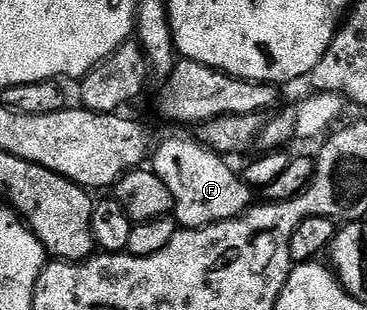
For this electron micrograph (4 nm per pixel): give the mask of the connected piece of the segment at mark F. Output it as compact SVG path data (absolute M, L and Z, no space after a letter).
M169 136L161 145L156 145L151 156L151 171L163 182L167 182L167 190L171 190L173 199L172 215L177 217L181 228L205 228L209 224L218 224L224 220L233 220L242 216L251 207L251 189L240 175L233 173L233 168L228 164L222 153L206 148L200 139L192 140L189 136Z

